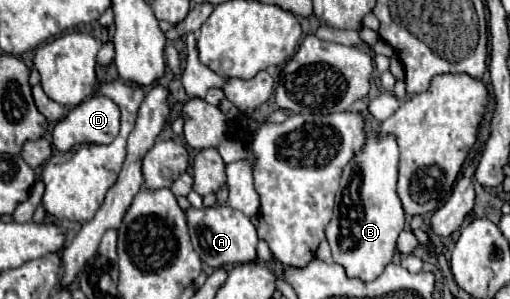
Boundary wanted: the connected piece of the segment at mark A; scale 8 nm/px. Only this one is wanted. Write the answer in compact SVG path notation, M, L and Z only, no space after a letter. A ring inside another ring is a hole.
M223 185L217 191L217 199L221 203L219 209L201 207L201 209L185 211L187 221L189 221L193 247L195 247L197 255L213 269L221 269L221 267L235 265L235 263L255 263L255 261L259 261L257 259L257 231L255 231L251 219L245 213L225 207L227 197L229 197L229 187Z

